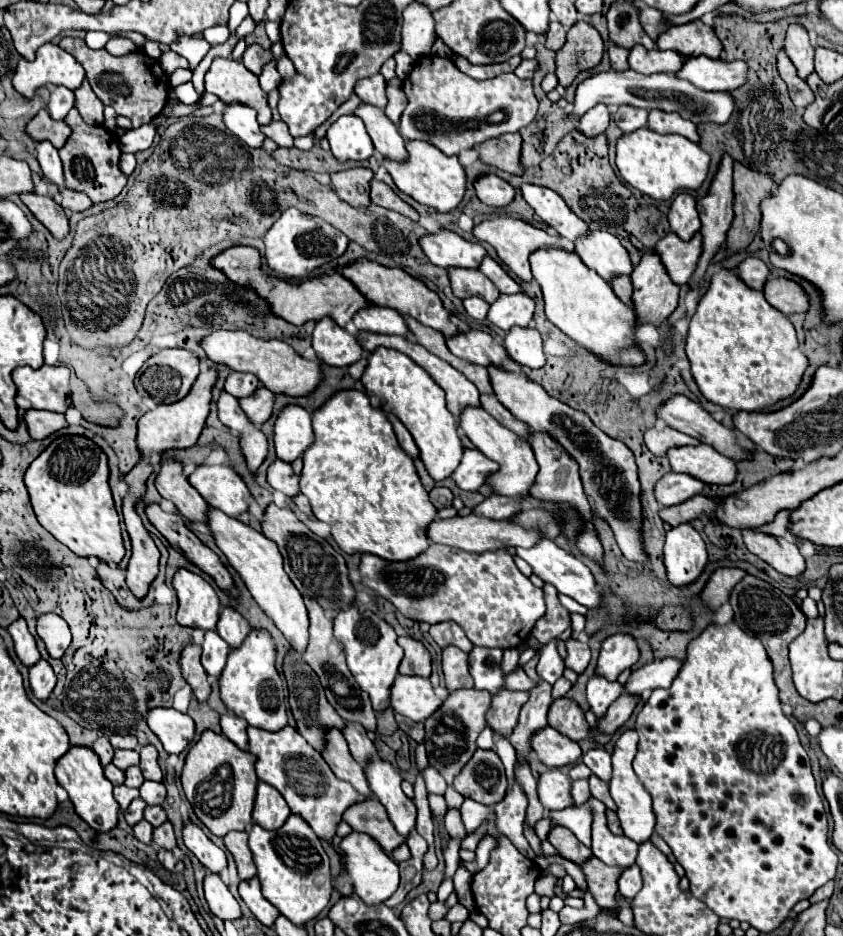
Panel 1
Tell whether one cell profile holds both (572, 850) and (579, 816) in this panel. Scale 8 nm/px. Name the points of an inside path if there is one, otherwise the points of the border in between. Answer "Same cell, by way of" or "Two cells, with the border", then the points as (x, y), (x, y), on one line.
Two cells, with the border (552, 825), (566, 826), (569, 830), (573, 831), (573, 834), (587, 848), (592, 849)

